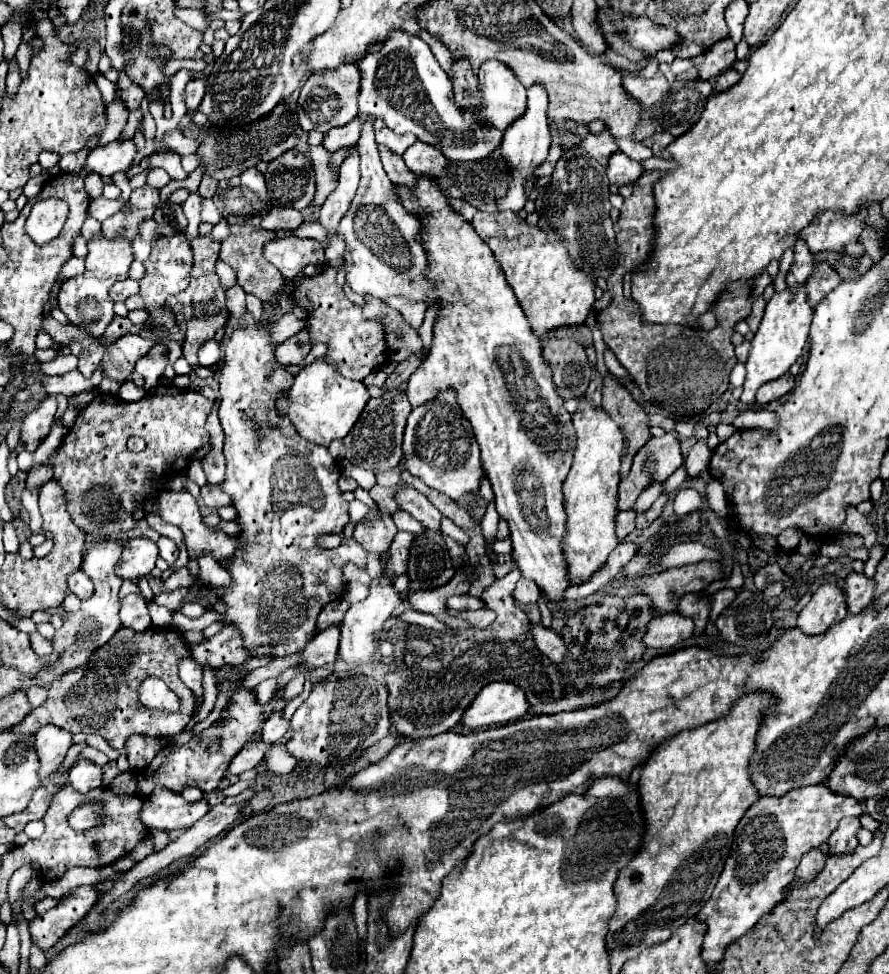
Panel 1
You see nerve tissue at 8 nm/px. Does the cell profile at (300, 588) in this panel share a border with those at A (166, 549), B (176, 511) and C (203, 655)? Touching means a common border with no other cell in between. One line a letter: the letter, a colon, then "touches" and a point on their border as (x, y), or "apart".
A: apart
B: touches (234, 553)
C: touches (242, 635)

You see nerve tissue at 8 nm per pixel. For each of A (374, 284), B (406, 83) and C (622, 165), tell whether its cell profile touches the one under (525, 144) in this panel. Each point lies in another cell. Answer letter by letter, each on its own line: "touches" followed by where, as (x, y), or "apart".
A: apart
B: touches (500, 140)
C: apart

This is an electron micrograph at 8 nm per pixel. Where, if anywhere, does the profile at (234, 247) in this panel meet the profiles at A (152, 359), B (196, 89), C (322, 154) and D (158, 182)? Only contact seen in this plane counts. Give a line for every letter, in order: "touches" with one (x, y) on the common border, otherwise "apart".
A: apart
B: apart
C: apart
D: apart

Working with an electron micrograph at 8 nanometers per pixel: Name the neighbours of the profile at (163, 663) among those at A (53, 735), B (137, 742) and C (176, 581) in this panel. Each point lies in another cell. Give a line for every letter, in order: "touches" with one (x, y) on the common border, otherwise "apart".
A: touches (57, 726)
B: touches (139, 733)
C: apart

